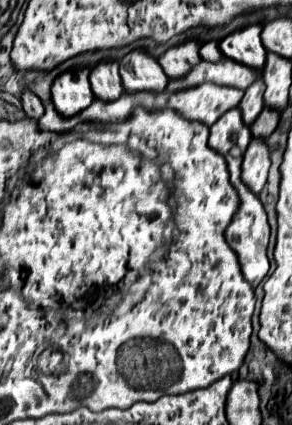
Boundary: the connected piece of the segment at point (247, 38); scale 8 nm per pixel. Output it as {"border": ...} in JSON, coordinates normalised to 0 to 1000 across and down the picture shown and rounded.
{"border":[[[887,59],[791,78],[750,101],[750,115],[764,120],[771,134],[894,172],[914,139],[914,115],[901,111],[887,78],[894,78]]]}

